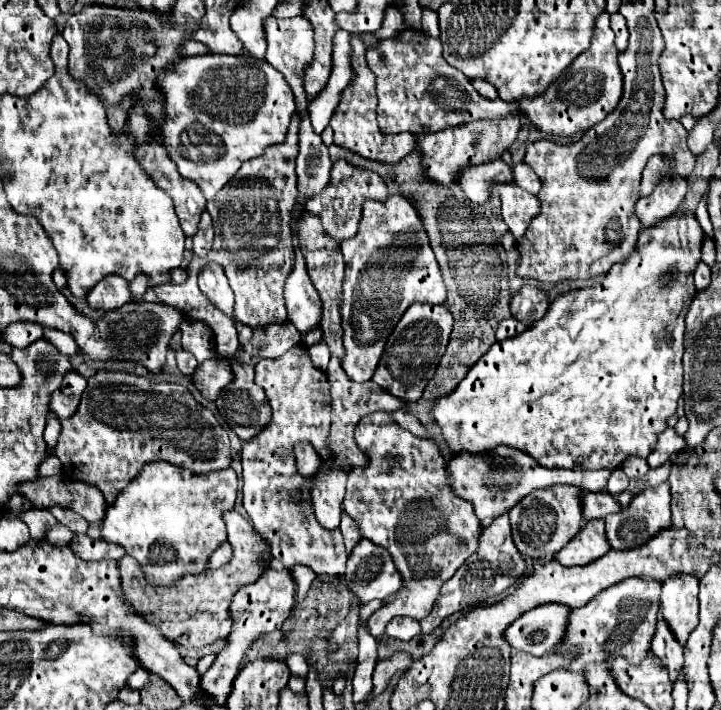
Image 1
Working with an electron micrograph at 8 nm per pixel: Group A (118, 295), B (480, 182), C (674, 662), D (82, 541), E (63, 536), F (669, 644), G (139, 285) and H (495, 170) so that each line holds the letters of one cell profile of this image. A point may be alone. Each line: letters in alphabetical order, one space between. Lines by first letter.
A
B H
C F
D
E
G

